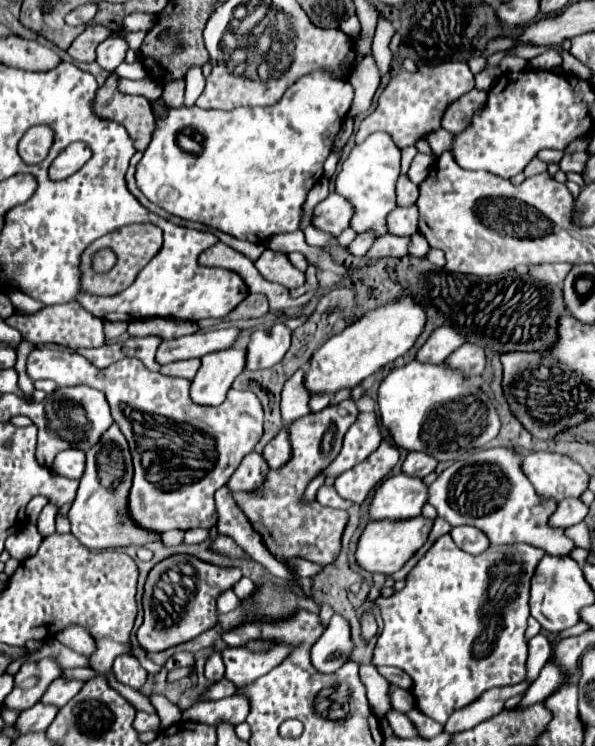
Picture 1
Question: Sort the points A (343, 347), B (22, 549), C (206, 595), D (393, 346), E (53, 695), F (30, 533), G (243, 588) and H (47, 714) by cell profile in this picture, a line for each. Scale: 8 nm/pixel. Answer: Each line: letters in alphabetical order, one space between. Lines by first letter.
A D
B F
C
E
G
H

